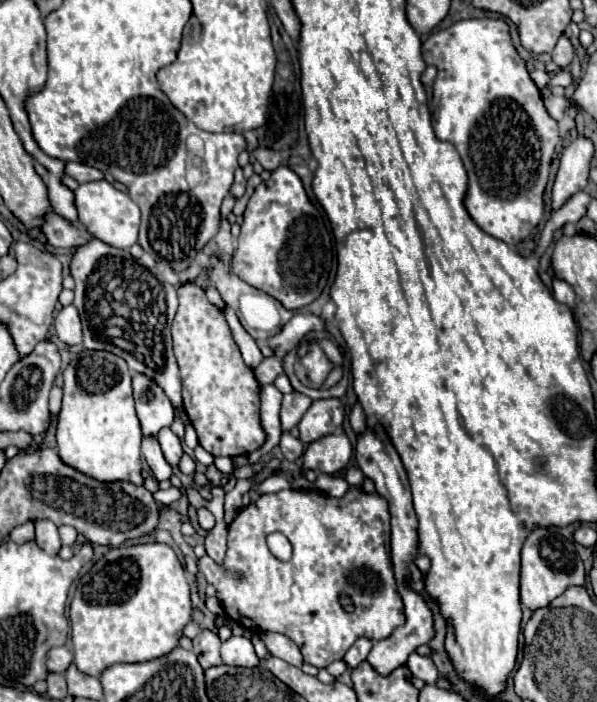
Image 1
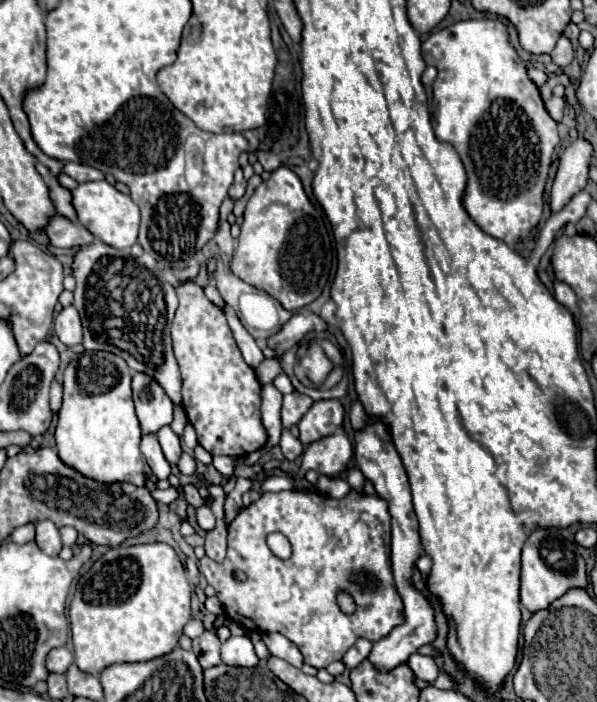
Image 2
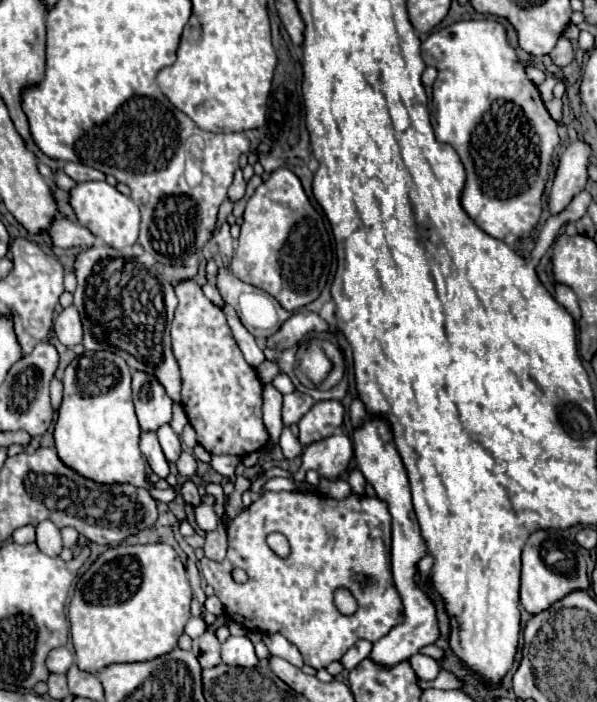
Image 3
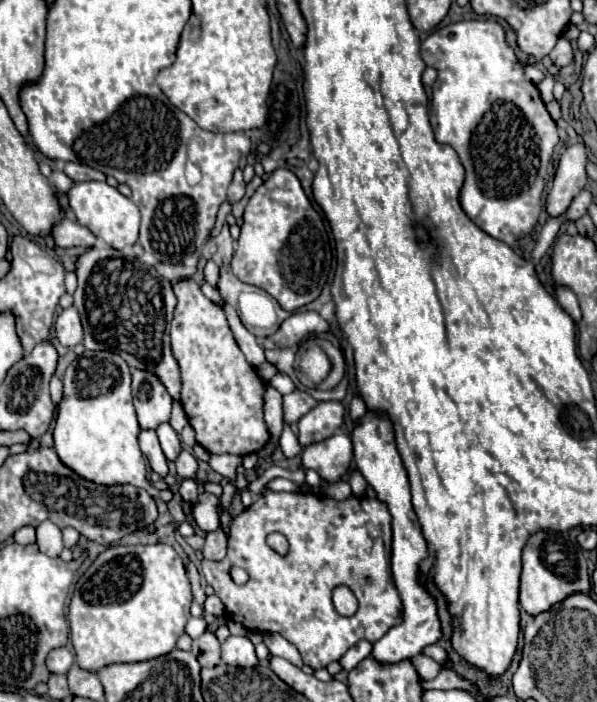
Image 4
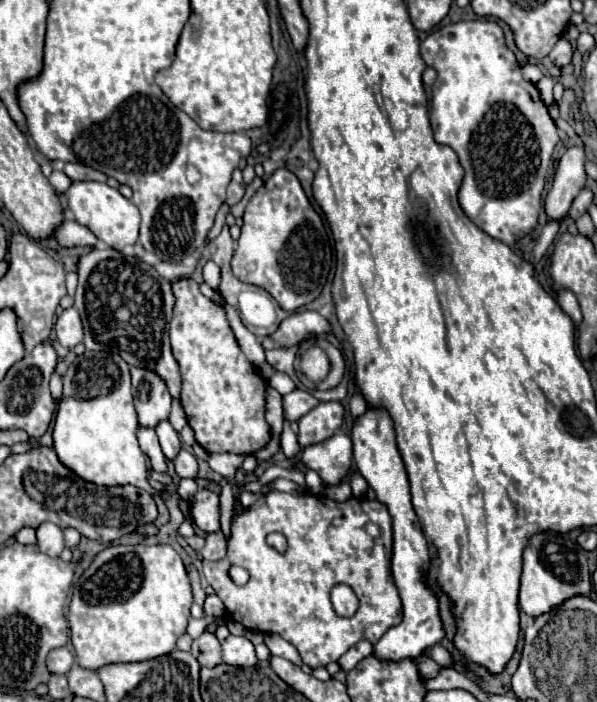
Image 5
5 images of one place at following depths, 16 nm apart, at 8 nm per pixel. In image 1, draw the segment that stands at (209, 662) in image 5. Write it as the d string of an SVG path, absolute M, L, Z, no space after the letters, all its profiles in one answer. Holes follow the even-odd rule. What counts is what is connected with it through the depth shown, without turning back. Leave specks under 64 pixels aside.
M202 630L192 642L194 642L194 654L198 656L204 670L210 666L222 664L222 660L220 660L220 638L216 632Z

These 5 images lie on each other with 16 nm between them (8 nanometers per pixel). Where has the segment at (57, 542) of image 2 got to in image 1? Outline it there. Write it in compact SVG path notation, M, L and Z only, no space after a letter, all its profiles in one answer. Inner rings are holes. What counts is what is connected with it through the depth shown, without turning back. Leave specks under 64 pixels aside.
M39 520L34 525L34 540L36 544L38 544L44 552L56 556L62 547L57 526L53 522L47 520Z

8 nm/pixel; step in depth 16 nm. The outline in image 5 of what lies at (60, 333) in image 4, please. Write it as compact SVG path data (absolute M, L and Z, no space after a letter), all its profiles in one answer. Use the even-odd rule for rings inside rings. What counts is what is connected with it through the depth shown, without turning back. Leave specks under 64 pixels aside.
M66 308L56 320L56 336L64 348L74 348L82 342L82 322L76 308Z

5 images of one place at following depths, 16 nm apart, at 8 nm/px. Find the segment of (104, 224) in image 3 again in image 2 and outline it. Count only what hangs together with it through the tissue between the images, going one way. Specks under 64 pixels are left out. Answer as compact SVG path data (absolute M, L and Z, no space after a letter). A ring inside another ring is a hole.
M100 180L100 182L78 184L78 188L72 192L72 196L74 196L72 202L74 202L76 214L78 214L78 222L86 230L90 230L98 240L102 240L104 244L110 244L114 248L130 248L132 244L136 244L138 226L140 226L140 210L128 194L122 194L106 180Z

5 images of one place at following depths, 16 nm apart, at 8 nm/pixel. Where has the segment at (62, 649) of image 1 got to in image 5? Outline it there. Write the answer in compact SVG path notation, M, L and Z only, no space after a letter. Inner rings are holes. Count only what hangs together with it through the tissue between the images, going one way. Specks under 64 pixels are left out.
M56 648L48 654L46 666L52 674L66 674L74 664L74 654L68 648Z

